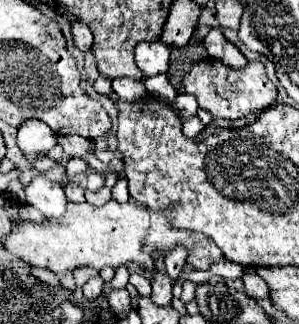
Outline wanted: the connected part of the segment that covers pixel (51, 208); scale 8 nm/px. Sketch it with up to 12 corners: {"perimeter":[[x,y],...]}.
{"perimeter":[[47,177],[25,187],[27,203],[49,219],[61,217],[69,203],[63,187]]}

